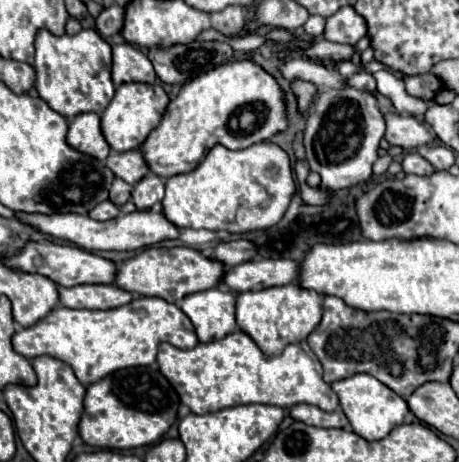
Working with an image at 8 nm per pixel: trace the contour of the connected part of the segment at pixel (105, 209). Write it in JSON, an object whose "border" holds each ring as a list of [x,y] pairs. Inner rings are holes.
{"border":[[[106,200],[106,202],[98,204],[88,216],[94,218],[94,220],[112,220],[112,218],[116,218],[118,214],[120,214],[120,210],[118,210],[110,200]]]}

